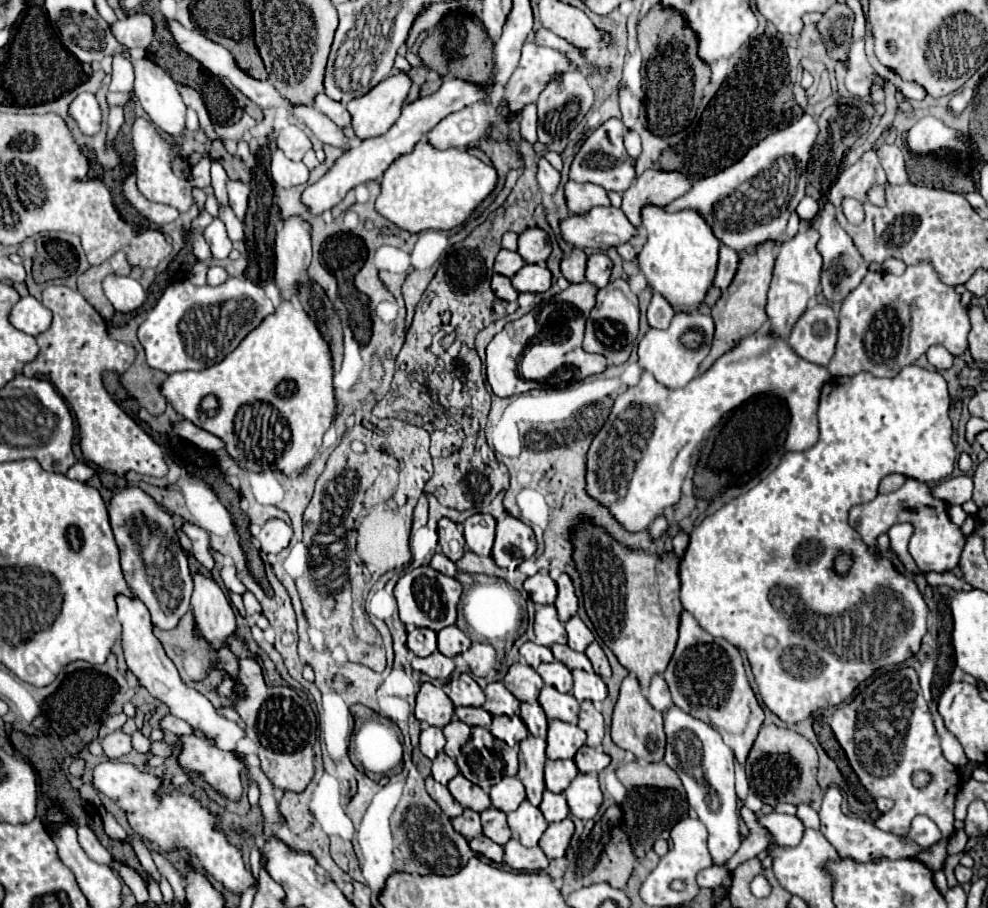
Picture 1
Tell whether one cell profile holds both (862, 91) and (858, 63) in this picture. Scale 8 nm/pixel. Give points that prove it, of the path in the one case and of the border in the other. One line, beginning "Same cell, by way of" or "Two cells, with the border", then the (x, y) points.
Same cell, by way of (862, 77)

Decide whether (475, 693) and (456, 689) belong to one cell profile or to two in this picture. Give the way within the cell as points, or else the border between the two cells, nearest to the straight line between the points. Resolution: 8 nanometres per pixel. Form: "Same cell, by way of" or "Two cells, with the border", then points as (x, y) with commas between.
Same cell, by way of (470, 699), (456, 690)

